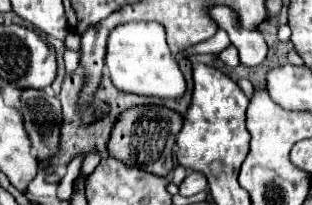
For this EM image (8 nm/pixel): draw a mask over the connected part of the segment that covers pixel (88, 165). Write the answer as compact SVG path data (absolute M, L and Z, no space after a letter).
M98 151L89 153L82 163L80 175L90 175L90 173L92 173L92 171L94 171L94 169L98 166L100 161L101 159Z

